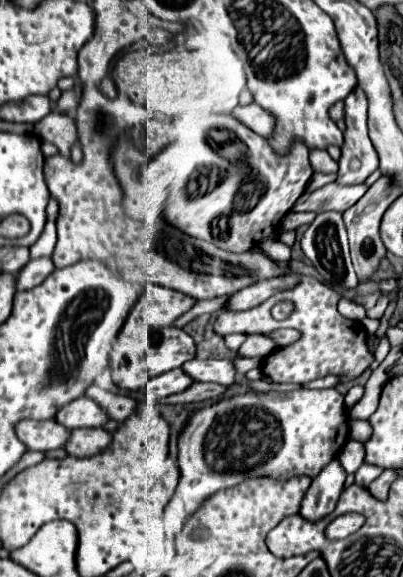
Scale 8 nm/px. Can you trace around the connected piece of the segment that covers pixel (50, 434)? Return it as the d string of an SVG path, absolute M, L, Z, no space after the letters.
M23 420L17 424L17 436L23 440L23 444L29 450L39 450L39 452L49 452L57 448L65 448L69 440L69 428L63 424L57 424L55 420Z

